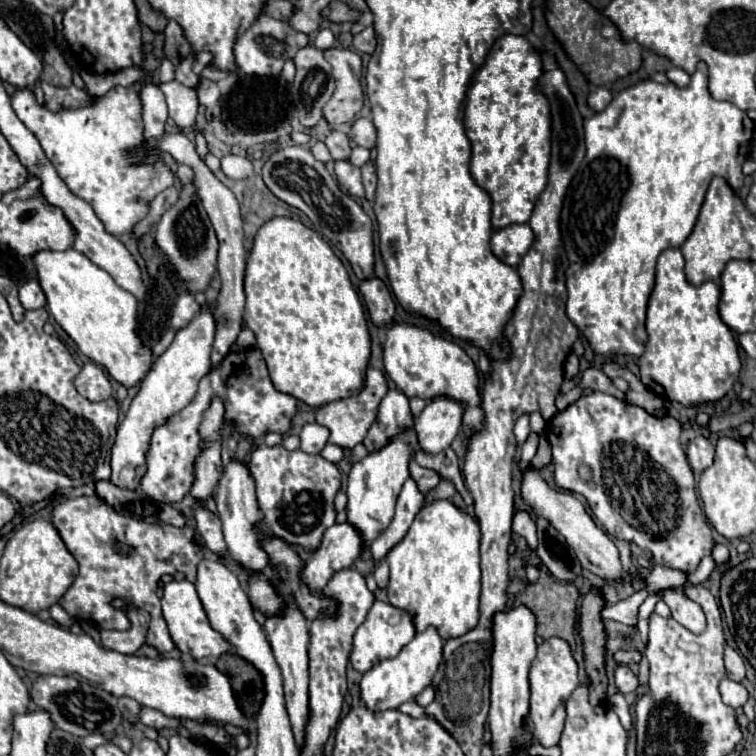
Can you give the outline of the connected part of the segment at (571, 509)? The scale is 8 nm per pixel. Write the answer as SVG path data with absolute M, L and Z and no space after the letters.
M528 468L524 474L522 474L522 482L520 482L520 488L522 488L522 496L524 496L524 502L534 510L536 516L542 516L542 518L548 518L552 522L552 526L562 534L566 536L568 544L572 546L572 550L576 552L582 568L590 570L592 574L608 580L608 582L614 582L614 580L620 580L624 576L624 568L622 568L622 562L620 562L620 554L618 554L618 548L616 544L608 538L608 534L604 530L600 530L596 526L596 522L592 520L592 516L586 512L586 508L582 506L582 502L572 496L570 492L560 492L560 490L552 490L542 478L540 474L534 470L534 468Z

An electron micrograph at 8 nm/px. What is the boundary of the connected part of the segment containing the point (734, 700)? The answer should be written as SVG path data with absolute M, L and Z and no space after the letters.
M722 678L720 684L718 684L718 690L720 690L720 696L722 700L732 706L732 708L740 708L744 706L744 702L748 700L748 692L746 688L740 684L740 682L734 682L730 678Z

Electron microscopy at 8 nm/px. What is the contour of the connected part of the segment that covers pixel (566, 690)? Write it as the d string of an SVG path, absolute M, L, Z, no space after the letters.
M550 638L544 640L538 646L538 654L530 668L530 720L534 724L534 738L550 748L560 742L562 730L564 730L564 718L566 718L566 700L574 692L574 688L580 684L578 678L578 666L572 658L570 646L562 642L562 638Z

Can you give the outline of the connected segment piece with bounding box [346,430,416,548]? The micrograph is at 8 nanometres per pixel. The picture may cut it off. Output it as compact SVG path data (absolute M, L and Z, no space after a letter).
M408 430L404 434L394 436L390 444L386 444L382 450L372 452L370 456L366 456L364 460L352 466L348 474L348 486L346 486L346 496L348 496L346 522L358 530L364 548L368 548L370 542L374 542L374 538L378 538L390 526L396 498L402 490L404 480L408 478L408 462L410 456L414 454L414 448L416 448L416 434L414 430Z

